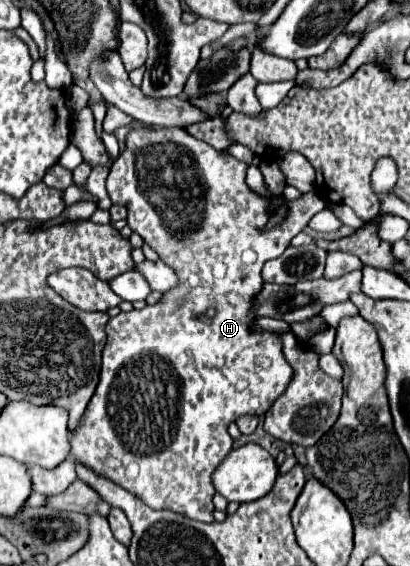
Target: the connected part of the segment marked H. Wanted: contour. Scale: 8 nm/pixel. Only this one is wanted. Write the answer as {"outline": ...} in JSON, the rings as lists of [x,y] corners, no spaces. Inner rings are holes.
{"outline":[[[106,50],[102,56],[94,58],[94,62],[90,64],[90,78],[92,82],[96,84],[96,88],[100,90],[102,98],[120,108],[122,112],[130,114],[132,118],[144,122],[144,124],[152,124],[152,126],[176,126],[176,128],[134,128],[128,132],[126,136],[126,150],[118,156],[118,160],[114,162],[114,168],[110,168],[110,174],[106,178],[106,190],[108,190],[108,196],[112,200],[112,204],[118,204],[118,206],[124,206],[128,210],[128,226],[138,232],[144,242],[160,256],[160,260],[164,264],[168,264],[174,274],[178,276],[178,284],[164,292],[162,298],[158,300],[158,304],[154,306],[146,306],[142,310],[130,310],[130,312],[120,312],[118,316],[110,318],[108,324],[106,324],[106,346],[104,346],[104,352],[102,352],[102,368],[100,368],[100,382],[78,422],[78,426],[70,432],[70,458],[90,470],[94,470],[98,476],[102,478],[110,478],[114,484],[122,486],[124,490],[128,490],[130,494],[138,496],[144,504],[148,504],[150,508],[154,510],[172,510],[172,512],[178,512],[182,516],[188,516],[192,520],[200,520],[200,522],[212,522],[212,496],[214,496],[214,486],[212,486],[212,480],[210,480],[210,474],[216,470],[218,462],[222,462],[224,454],[228,454],[232,450],[232,438],[228,434],[228,424],[234,422],[236,418],[244,416],[244,414],[264,414],[270,404],[274,402],[274,398],[278,398],[278,394],[282,394],[282,390],[286,388],[286,382],[290,380],[292,376],[292,370],[288,366],[288,362],[284,362],[284,354],[282,354],[282,346],[280,346],[280,340],[274,332],[260,332],[260,334],[254,334],[250,330],[250,322],[254,320],[254,316],[250,314],[250,298],[262,288],[262,276],[260,276],[260,270],[264,266],[266,260],[270,258],[276,258],[278,254],[282,254],[290,240],[302,232],[310,218],[314,214],[318,214],[322,208],[324,208],[324,200],[314,192],[306,192],[302,194],[300,198],[296,200],[288,200],[284,196],[272,196],[272,198],[266,198],[266,196],[260,196],[256,194],[254,190],[250,190],[244,182],[244,174],[246,174],[246,164],[236,160],[234,156],[222,156],[218,150],[214,150],[212,146],[208,146],[206,142],[202,140],[196,140],[194,136],[190,136],[184,126],[190,126],[194,122],[204,122],[204,120],[210,120],[214,116],[220,116],[222,110],[226,108],[226,104],[218,106],[214,114],[206,114],[204,110],[200,110],[198,106],[190,104],[188,100],[180,98],[180,96],[174,96],[174,98],[152,98],[152,96],[146,96],[140,88],[136,88],[130,78],[128,78],[128,72],[120,60],[120,56],[114,52],[114,50]],[[284,208],[286,214],[284,218],[280,220],[278,226],[272,226],[272,228],[266,228],[268,226],[268,220],[280,210]]]}

